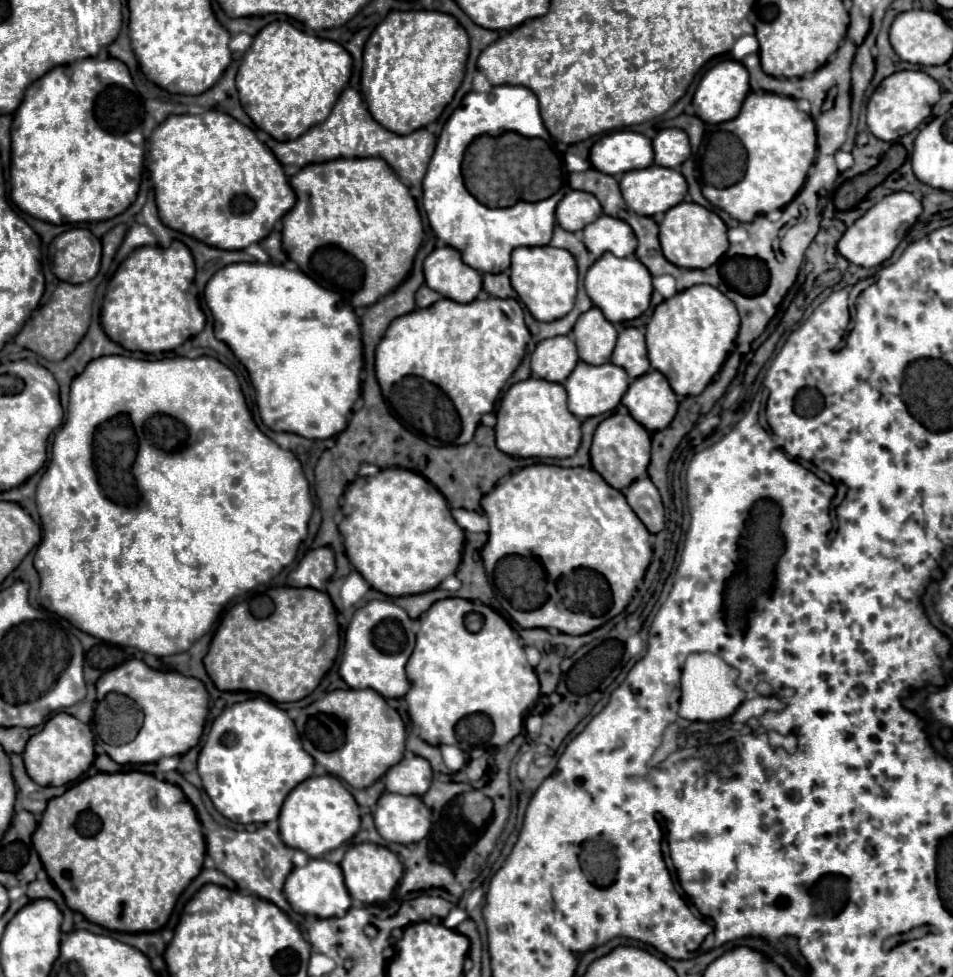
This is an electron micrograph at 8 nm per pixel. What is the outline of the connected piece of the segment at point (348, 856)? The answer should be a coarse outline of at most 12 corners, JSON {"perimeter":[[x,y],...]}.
{"perimeter":[[370,842],[340,868],[350,896],[374,904],[402,878],[398,856]]}

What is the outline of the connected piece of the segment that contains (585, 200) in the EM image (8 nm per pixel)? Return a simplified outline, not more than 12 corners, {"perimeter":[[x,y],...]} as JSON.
{"perimeter":[[570,190],[556,208],[558,224],[578,232],[602,214],[596,196]]}

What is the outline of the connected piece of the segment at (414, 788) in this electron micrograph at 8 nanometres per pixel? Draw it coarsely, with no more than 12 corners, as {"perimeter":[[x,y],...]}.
{"perimeter":[[400,760],[382,778],[388,792],[422,796],[432,780],[428,760]]}

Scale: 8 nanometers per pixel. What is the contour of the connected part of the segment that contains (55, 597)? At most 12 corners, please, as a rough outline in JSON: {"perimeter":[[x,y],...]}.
{"perimeter":[[100,356],[38,482],[41,605],[188,650],[310,488],[210,356]]}

